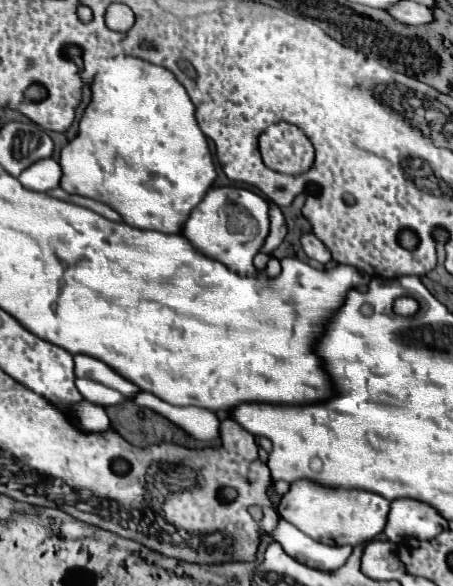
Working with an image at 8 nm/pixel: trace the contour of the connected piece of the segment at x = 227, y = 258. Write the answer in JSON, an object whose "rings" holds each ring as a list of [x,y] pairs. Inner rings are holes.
{"rings":[[[199,204],[197,208],[191,210],[189,214],[189,220],[185,222],[185,228],[183,228],[183,234],[187,240],[191,240],[191,244],[205,256],[209,258],[215,258],[215,260],[221,260],[223,264],[227,264],[229,268],[233,268],[235,272],[239,274],[251,274],[255,272],[253,268],[253,256],[257,254],[257,248],[261,248],[263,240],[265,240],[265,234],[255,234],[253,238],[249,238],[245,244],[241,244],[241,236],[239,232],[231,232],[227,228],[227,220],[225,218],[217,218],[213,212],[199,212]]]}

